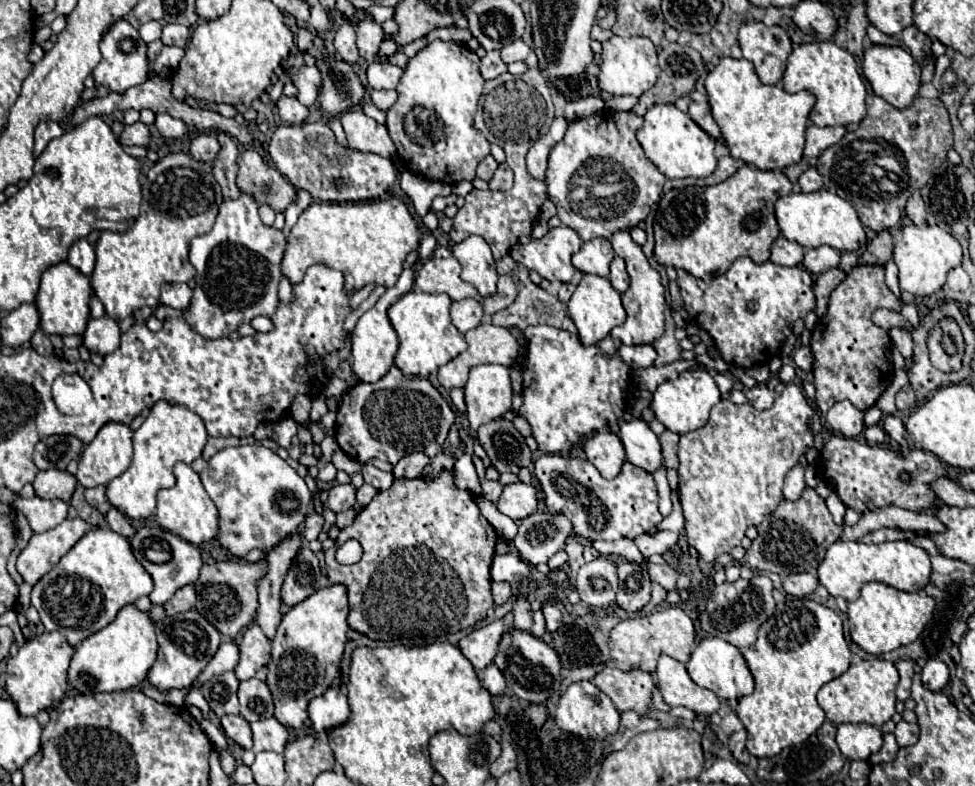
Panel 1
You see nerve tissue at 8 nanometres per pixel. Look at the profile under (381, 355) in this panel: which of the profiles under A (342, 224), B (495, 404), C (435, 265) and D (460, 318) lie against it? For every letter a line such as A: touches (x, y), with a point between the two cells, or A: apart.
A: touches (397, 279)
B: apart
C: touches (417, 269)
D: apart

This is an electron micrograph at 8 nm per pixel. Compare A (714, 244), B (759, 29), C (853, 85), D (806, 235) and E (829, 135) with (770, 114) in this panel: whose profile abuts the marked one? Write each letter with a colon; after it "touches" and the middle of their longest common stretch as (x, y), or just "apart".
A: touches (764, 169)
B: touches (756, 73)
C: touches (799, 91)
D: apart
E: touches (804, 141)

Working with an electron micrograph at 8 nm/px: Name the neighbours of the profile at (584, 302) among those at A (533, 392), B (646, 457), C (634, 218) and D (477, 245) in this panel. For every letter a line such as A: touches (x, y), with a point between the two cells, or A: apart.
A: touches (582, 343)
B: apart
C: apart
D: apart

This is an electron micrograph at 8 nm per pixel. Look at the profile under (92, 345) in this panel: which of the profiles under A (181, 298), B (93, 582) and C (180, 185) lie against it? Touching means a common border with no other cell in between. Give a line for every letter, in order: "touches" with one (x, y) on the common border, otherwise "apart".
A: apart
B: apart
C: touches (112, 318)

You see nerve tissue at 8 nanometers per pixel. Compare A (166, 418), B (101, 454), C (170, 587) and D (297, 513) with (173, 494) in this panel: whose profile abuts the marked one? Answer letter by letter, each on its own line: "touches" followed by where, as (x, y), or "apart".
A: touches (169, 487)
B: apart
C: touches (177, 535)
D: touches (212, 503)

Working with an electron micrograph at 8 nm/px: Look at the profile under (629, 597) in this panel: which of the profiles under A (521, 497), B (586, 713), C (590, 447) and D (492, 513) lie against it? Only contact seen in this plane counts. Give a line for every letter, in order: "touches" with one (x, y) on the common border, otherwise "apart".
A: apart
B: apart
C: apart
D: apart

